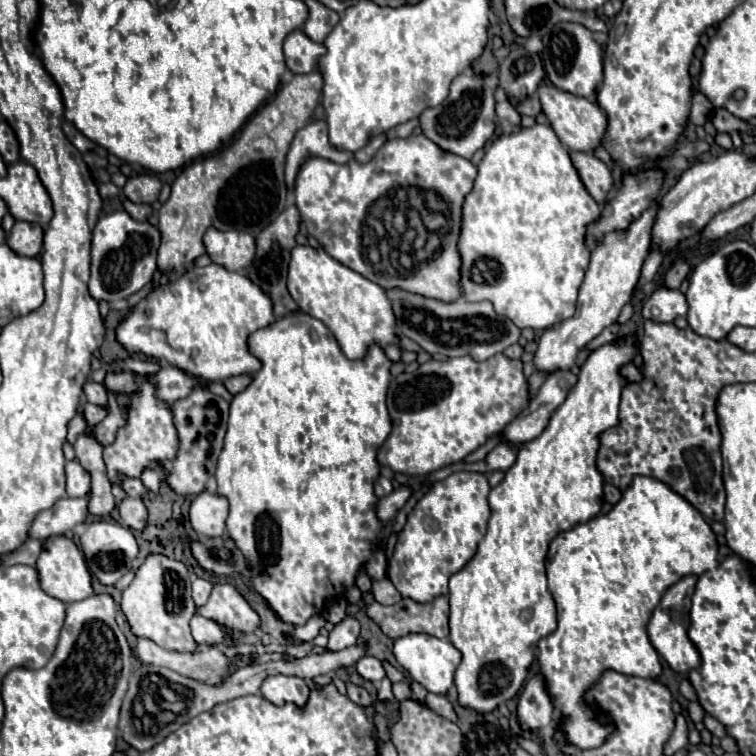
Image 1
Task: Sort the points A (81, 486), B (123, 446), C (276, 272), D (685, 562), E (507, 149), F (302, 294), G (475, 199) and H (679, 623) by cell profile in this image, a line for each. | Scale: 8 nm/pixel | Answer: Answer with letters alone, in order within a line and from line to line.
A
B
C
D
E G
F
H

